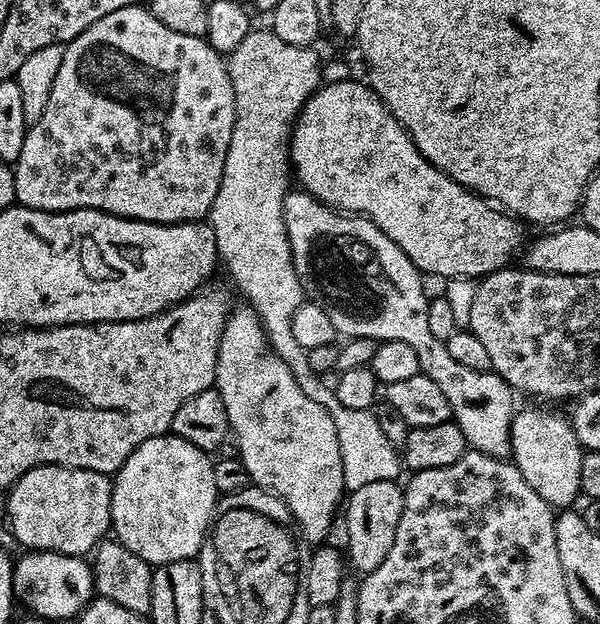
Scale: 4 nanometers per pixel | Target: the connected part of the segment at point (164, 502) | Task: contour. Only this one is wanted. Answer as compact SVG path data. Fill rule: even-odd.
M168 433L145 441L121 465L118 474L123 478L123 487L119 481L111 484L111 531L119 533L117 531L123 527L121 541L125 549L137 553L141 561L155 567L169 561L195 559L198 551L205 547L205 540L216 514L215 499L220 498L217 485L213 481L214 468L215 464L208 452L187 443L179 435Z

